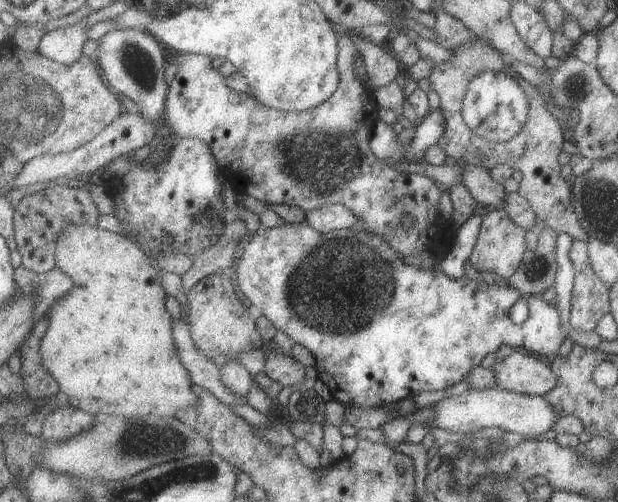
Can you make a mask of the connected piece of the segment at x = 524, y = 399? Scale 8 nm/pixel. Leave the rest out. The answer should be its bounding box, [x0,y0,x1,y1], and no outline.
[431,388,561,439]

